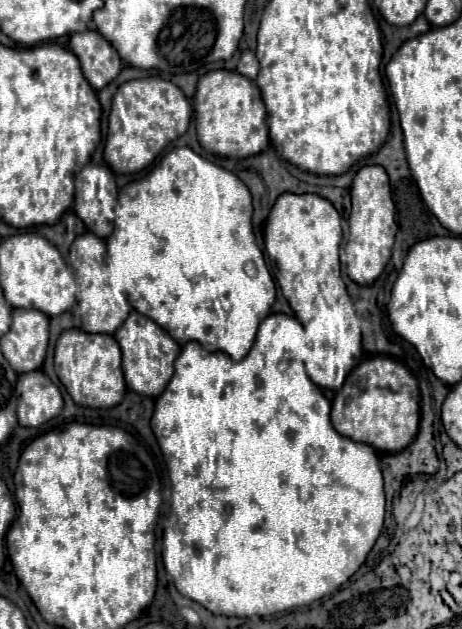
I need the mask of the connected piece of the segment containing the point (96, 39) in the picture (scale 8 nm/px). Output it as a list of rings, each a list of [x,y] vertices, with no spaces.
[[[97,31],[71,35],[69,47],[77,55],[83,75],[85,79],[89,79],[89,85],[95,91],[109,85],[123,67],[117,51]]]

